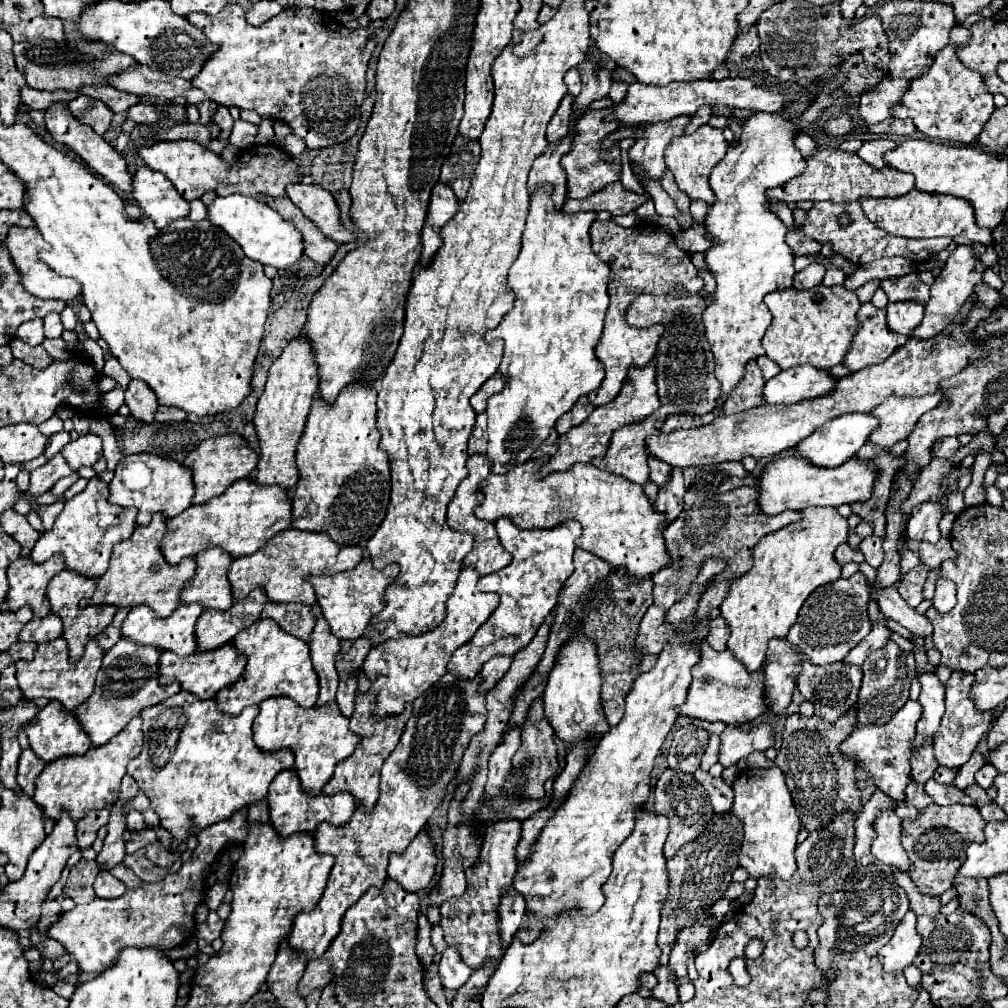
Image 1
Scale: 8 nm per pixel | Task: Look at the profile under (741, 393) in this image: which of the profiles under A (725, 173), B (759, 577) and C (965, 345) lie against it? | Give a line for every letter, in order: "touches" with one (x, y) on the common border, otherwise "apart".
A: touches (741, 377)
B: apart
C: touches (740, 410)

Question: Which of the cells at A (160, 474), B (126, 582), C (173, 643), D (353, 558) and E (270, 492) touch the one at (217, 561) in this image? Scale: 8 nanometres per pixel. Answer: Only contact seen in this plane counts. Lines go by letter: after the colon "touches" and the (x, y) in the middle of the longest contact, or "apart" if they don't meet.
A: apart
B: touches (190, 580)
C: touches (194, 602)
D: touches (229, 580)
E: touches (216, 546)

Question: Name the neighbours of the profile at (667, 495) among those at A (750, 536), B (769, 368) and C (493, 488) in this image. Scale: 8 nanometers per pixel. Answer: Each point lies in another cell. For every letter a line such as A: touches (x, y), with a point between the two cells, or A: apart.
A: touches (681, 509)
B: apart
C: touches (661, 512)

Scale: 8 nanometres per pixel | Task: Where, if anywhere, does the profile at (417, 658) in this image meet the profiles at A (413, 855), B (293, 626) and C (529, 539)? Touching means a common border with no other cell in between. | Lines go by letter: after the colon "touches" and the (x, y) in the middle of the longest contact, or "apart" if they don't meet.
A: apart
B: apart
C: touches (483, 623)

